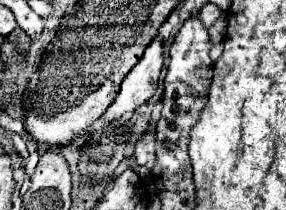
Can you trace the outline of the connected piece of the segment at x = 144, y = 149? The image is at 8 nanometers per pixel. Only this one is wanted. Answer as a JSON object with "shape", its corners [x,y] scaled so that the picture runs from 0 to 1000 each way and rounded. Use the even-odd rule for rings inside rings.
{"shape":[[[500,648],[507,686],[479,686],[472,752],[486,790],[514,790],[521,810],[542,781],[542,648]]]}

